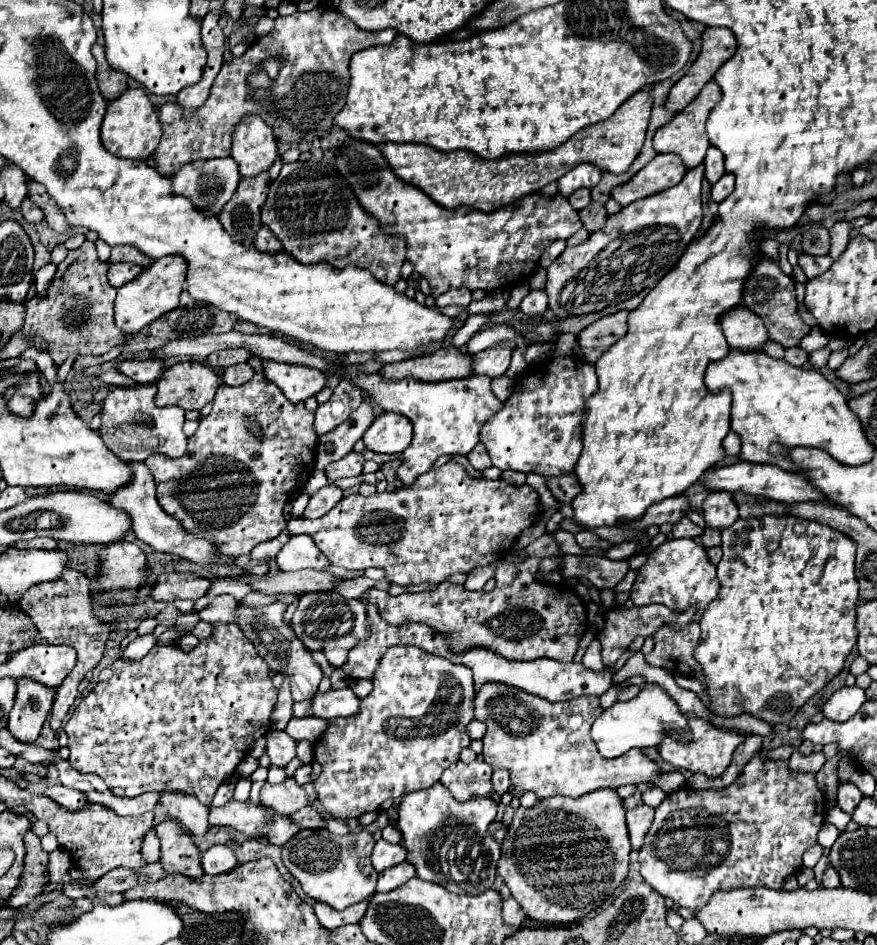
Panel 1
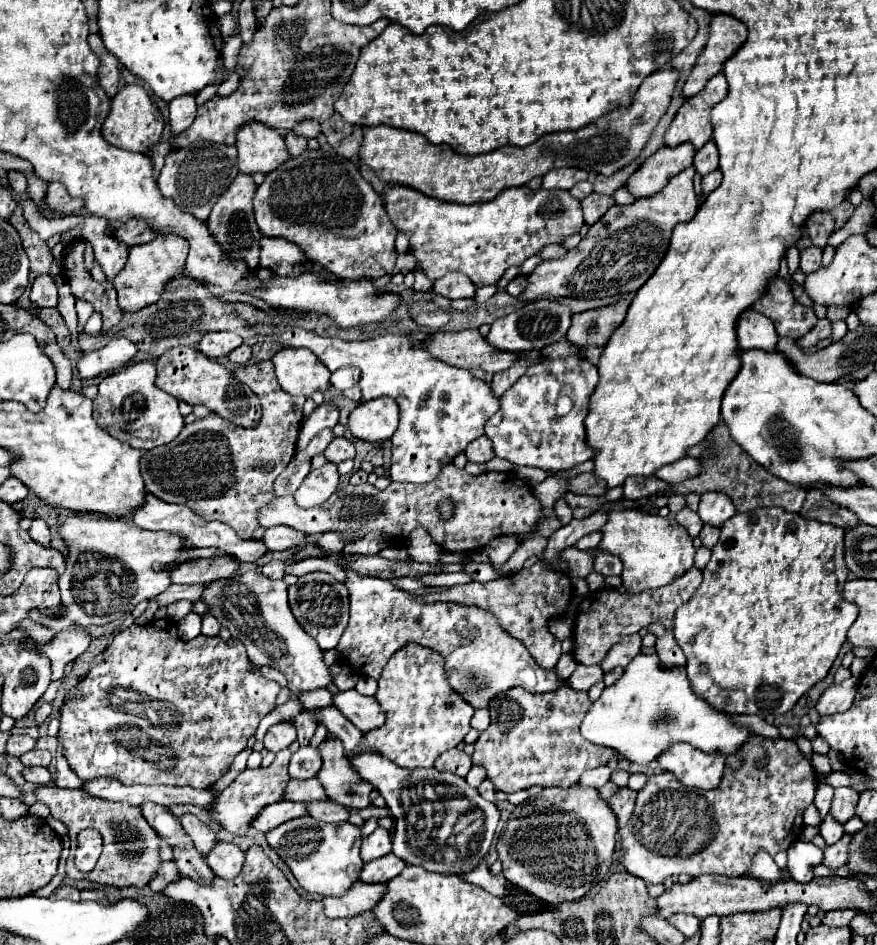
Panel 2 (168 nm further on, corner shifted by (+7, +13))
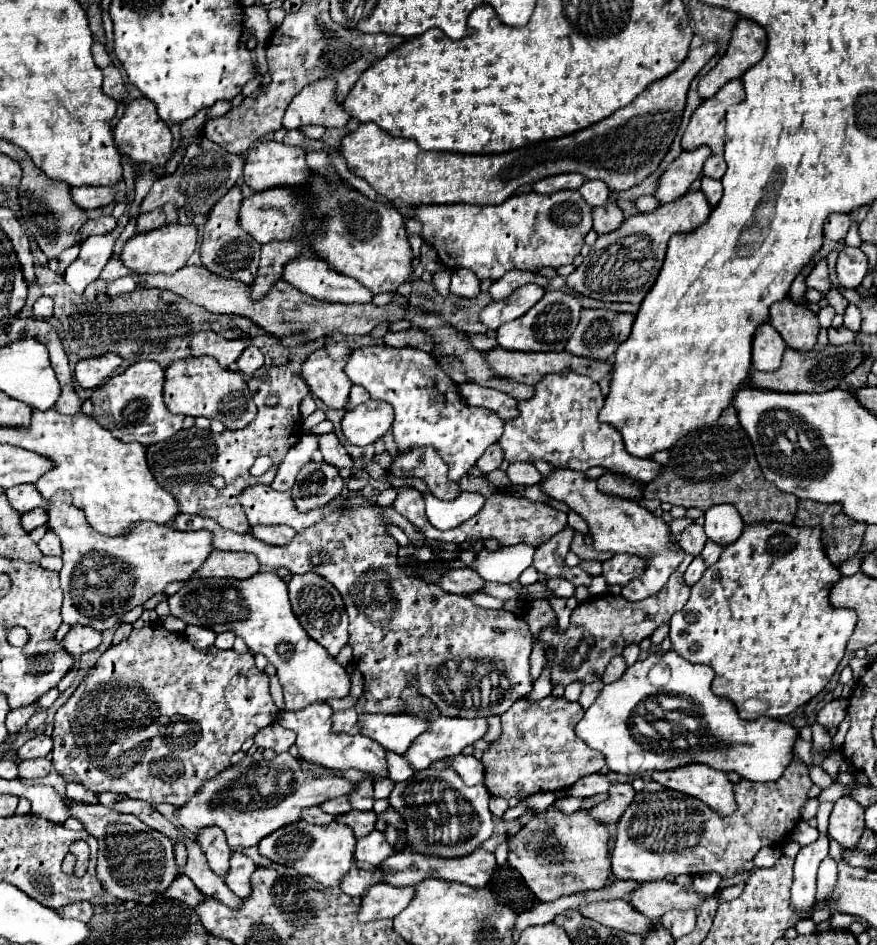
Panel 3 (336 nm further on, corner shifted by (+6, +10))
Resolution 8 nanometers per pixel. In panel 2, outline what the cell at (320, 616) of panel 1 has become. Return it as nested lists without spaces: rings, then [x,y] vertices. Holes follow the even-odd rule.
[[[310,572],[298,578],[296,584],[288,586],[288,598],[292,614],[298,624],[318,642],[322,650],[336,648],[346,624],[348,624],[348,590],[342,582],[326,572]]]

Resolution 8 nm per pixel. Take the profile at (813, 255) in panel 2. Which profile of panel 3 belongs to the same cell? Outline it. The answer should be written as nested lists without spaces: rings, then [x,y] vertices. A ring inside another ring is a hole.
[[[819,259],[815,263],[815,267],[811,269],[811,273],[807,275],[807,287],[813,287],[821,293],[825,293],[829,289],[829,271],[827,271],[827,261]]]

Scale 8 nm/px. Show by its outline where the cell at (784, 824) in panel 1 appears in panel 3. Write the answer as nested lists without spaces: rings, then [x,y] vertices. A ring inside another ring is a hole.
[[[789,763],[785,773],[773,783],[753,783],[741,779],[733,785],[737,813],[721,815],[697,797],[689,797],[685,793],[677,793],[673,789],[665,789],[655,781],[647,781],[643,791],[639,791],[633,803],[623,813],[615,847],[611,851],[611,869],[617,879],[633,879],[633,881],[661,881],[665,875],[699,875],[699,873],[717,873],[723,881],[737,875],[749,861],[753,861],[755,853],[765,845],[779,845],[783,843],[797,821],[801,819],[801,807],[809,799],[807,793],[813,781],[807,775],[805,763]]]

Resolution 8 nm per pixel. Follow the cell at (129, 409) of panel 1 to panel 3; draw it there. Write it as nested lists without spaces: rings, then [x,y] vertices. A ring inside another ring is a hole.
[[[137,361],[121,375],[107,379],[91,395],[93,401],[93,419],[109,429],[123,443],[141,443],[149,447],[153,443],[173,437],[183,429],[183,415],[173,415],[163,403],[163,379],[165,371],[155,361]]]

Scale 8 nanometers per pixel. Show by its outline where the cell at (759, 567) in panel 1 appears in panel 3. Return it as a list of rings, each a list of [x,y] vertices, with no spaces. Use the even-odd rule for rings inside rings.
[[[785,523],[745,525],[741,537],[723,547],[719,561],[707,567],[703,577],[691,587],[691,597],[685,607],[671,617],[669,639],[673,651],[691,663],[709,665],[715,671],[711,691],[717,697],[729,699],[743,719],[779,719],[789,715],[821,693],[831,681],[855,629],[857,613],[853,609],[835,609],[829,603],[829,591],[839,579],[839,569],[825,553],[821,527]],[[749,699],[757,699],[763,705],[761,711],[749,713],[745,709]]]

